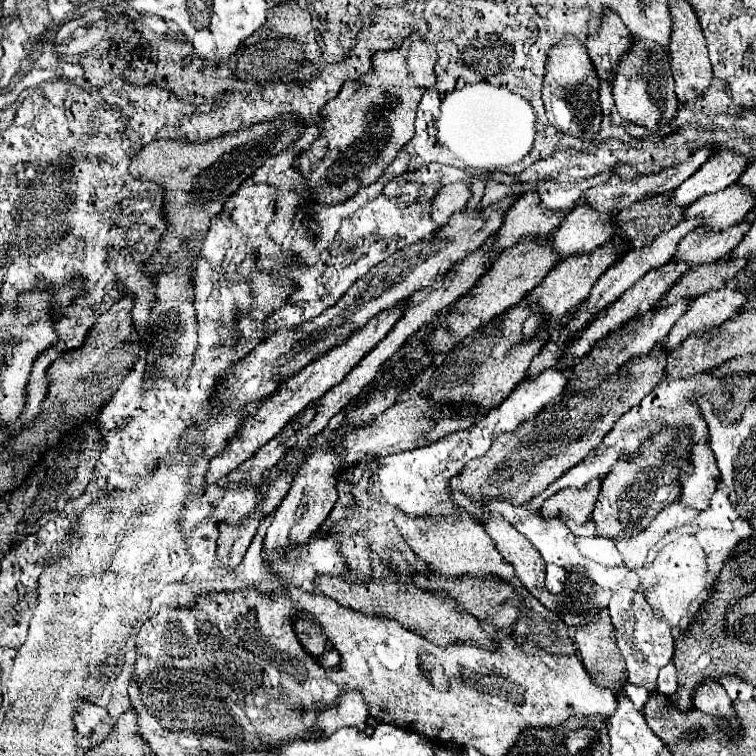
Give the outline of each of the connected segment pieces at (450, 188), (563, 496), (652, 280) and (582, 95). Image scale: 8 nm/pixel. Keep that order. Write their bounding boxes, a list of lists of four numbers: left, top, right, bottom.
[[432,184,472,228],[542,478,602,522],[576,260,688,354],[542,34,602,142]]

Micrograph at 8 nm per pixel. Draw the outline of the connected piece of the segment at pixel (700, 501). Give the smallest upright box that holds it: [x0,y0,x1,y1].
[680,440,720,510]

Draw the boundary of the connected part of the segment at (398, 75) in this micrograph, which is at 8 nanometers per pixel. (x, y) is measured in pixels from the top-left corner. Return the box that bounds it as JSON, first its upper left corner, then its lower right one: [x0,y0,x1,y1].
[296,32,438,204]

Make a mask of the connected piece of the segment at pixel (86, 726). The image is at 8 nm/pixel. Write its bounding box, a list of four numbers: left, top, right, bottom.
[74,702,104,736]

